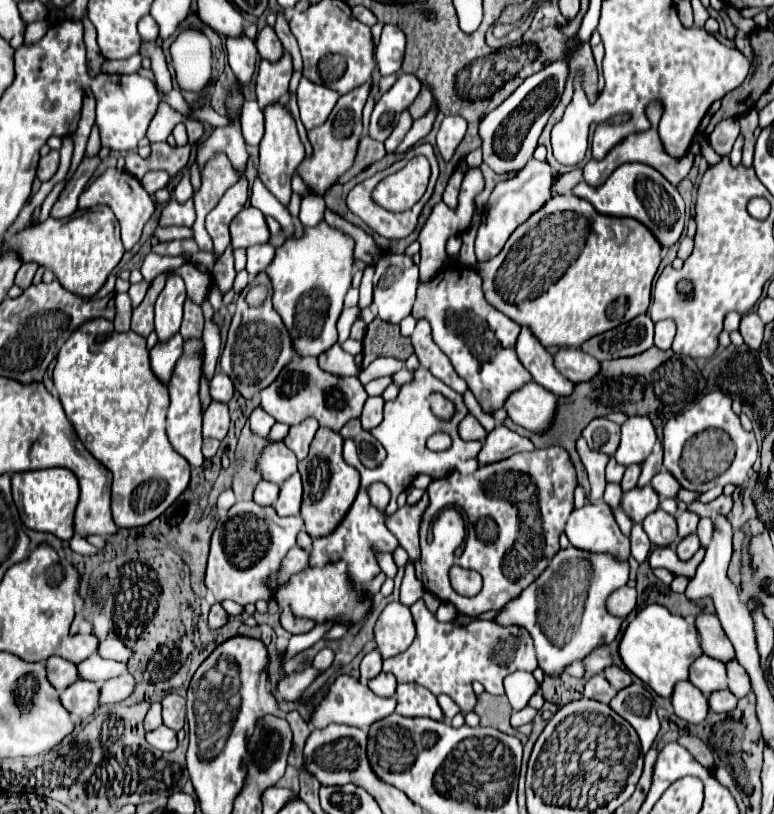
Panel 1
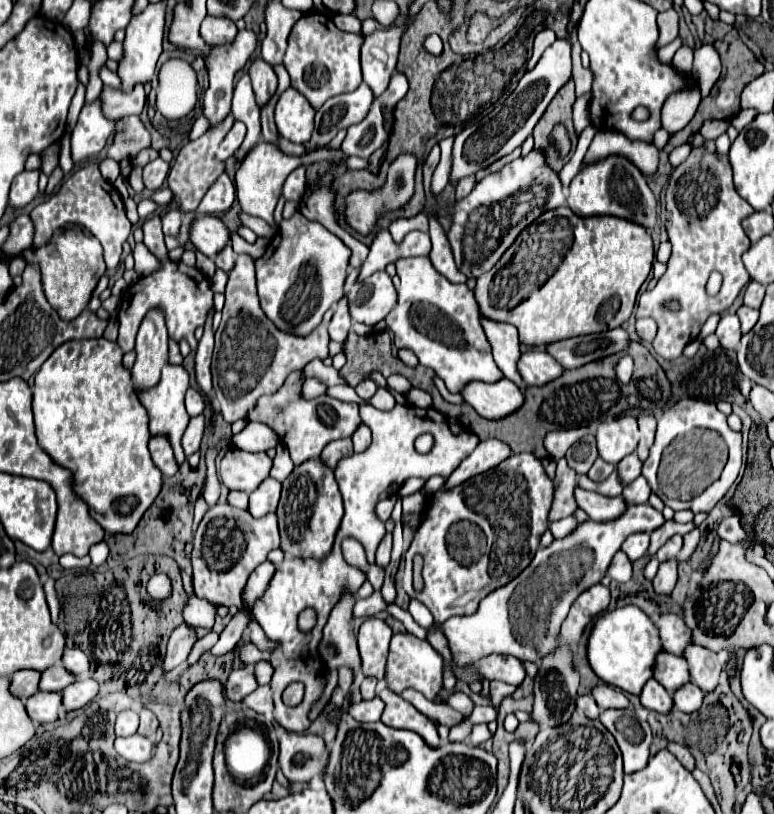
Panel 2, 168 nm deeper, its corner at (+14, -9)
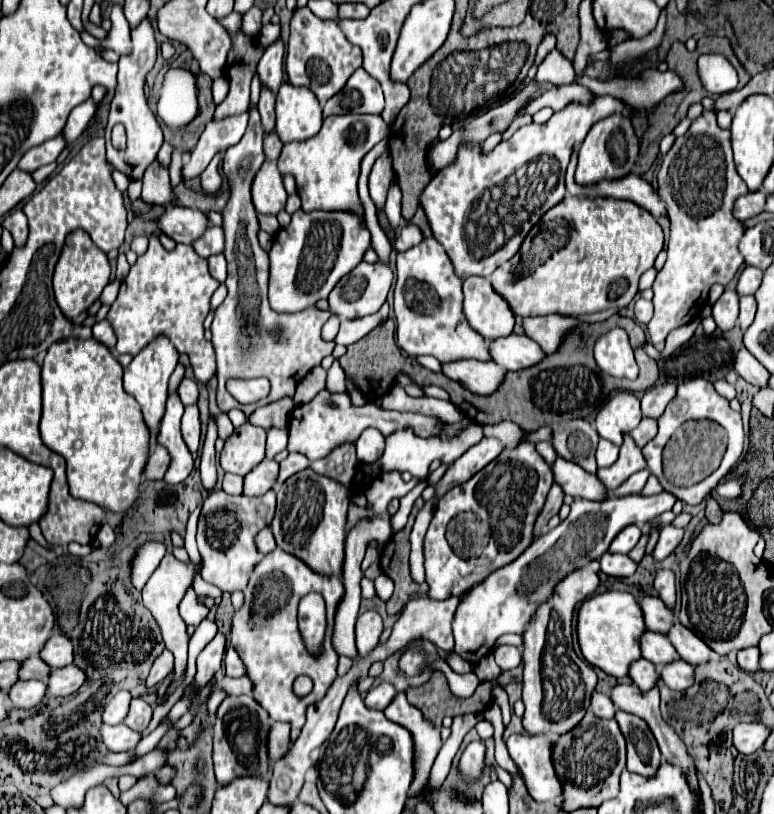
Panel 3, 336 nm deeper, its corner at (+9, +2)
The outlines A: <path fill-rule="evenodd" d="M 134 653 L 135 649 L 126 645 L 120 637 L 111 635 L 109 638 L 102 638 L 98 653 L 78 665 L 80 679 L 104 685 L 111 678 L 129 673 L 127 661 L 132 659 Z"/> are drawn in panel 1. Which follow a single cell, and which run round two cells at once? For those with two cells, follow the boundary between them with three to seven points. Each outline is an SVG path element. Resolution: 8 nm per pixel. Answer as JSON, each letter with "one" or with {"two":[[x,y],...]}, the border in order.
{"A":{"two":[[97,653],[104,658],[126,662]]}}

